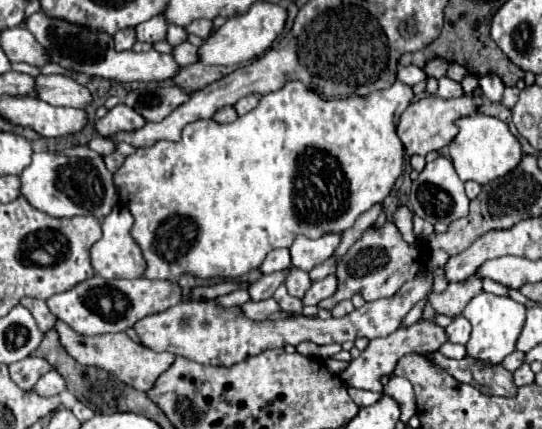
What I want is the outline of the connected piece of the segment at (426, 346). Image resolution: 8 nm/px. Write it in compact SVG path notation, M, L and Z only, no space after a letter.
M420 320L416 322L414 326L410 328L398 328L394 334L386 336L386 338L374 338L370 340L368 348L360 354L360 358L352 360L350 366L342 372L342 380L348 384L348 386L354 386L354 388L362 388L362 390L372 390L372 392L382 392L382 382L380 378L382 376L390 376L396 362L410 354L410 352L416 352L416 354L430 354L434 350L438 350L444 342L448 340L446 332L436 326L434 322L426 322L426 320Z

